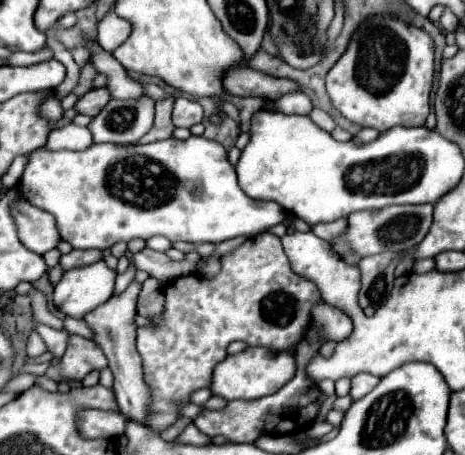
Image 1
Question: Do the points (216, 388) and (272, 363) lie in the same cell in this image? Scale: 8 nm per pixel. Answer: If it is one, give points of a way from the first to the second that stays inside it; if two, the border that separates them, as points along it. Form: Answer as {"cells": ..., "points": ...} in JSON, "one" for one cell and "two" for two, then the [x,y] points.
{"cells":"one","points":[[219,382]]}

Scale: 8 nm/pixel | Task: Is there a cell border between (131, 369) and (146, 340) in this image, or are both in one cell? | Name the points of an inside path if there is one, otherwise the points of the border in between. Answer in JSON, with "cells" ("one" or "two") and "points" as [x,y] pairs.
{"cells":"two","points":[[138,328],[136,347],[142,358],[144,383],[148,384],[148,389],[152,392],[152,401],[149,402],[149,415],[145,418],[145,424]]}

